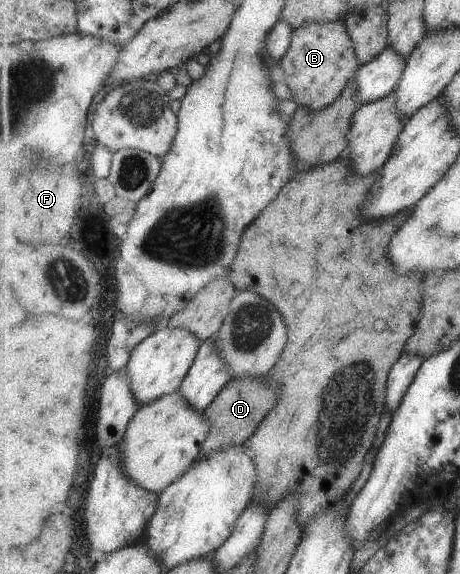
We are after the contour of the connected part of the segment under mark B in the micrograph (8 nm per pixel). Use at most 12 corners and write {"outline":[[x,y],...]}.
{"outline":[[345,19],[293,31],[278,62],[298,106],[334,103],[360,68]]}

